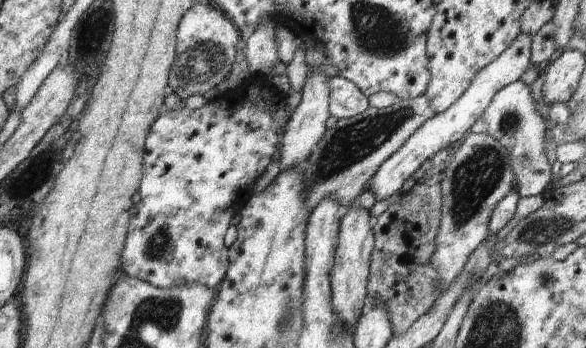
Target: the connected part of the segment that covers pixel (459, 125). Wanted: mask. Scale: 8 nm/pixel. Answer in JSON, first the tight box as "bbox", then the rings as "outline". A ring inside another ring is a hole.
{"bbox":[367,34,531,201],"outline":[[[519,34],[515,41],[489,65],[486,65],[473,78],[471,85],[453,105],[442,114],[427,120],[411,137],[391,156],[386,159],[370,179],[367,190],[371,191],[376,201],[383,201],[404,188],[404,183],[429,159],[434,153],[446,147],[461,142],[471,126],[482,117],[493,96],[505,86],[520,79],[522,73],[527,71],[530,61],[531,35]]]}

